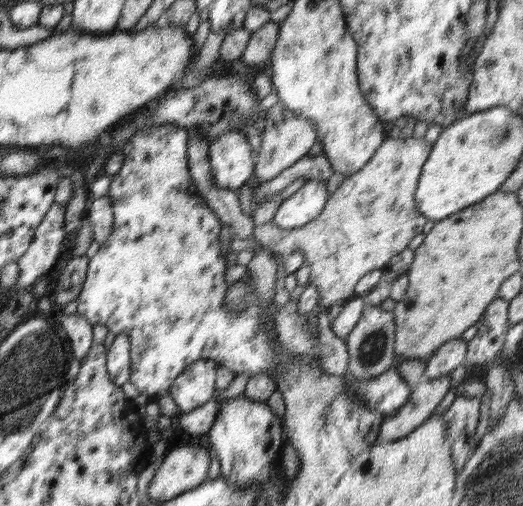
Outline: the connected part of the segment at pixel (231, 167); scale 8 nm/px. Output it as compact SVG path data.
M243 131L218 134L208 148L214 183L240 192L255 170L254 153Z

